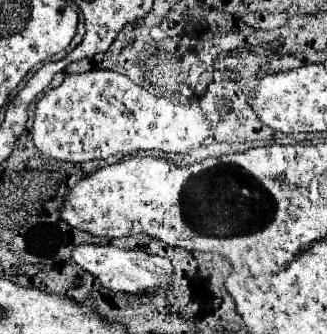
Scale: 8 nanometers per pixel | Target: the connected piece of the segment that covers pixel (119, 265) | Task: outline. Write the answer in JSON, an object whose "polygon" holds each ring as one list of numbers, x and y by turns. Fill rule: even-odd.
{"polygon":[[78,244,72,250,72,260,96,280,104,280,104,288,112,292,140,294,172,282,172,264,166,258,146,254,144,250,122,250,112,244]]}

